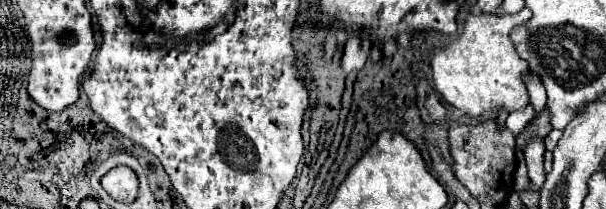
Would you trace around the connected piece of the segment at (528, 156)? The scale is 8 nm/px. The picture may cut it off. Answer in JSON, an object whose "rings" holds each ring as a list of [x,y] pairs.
{"rings":[[[533,139],[523,149],[523,155],[525,155],[525,163],[527,163],[527,171],[529,171],[531,181],[535,183],[535,187],[541,187],[543,185],[543,179],[545,179],[545,171],[543,171],[545,145],[543,145],[543,141],[541,139]]]}

